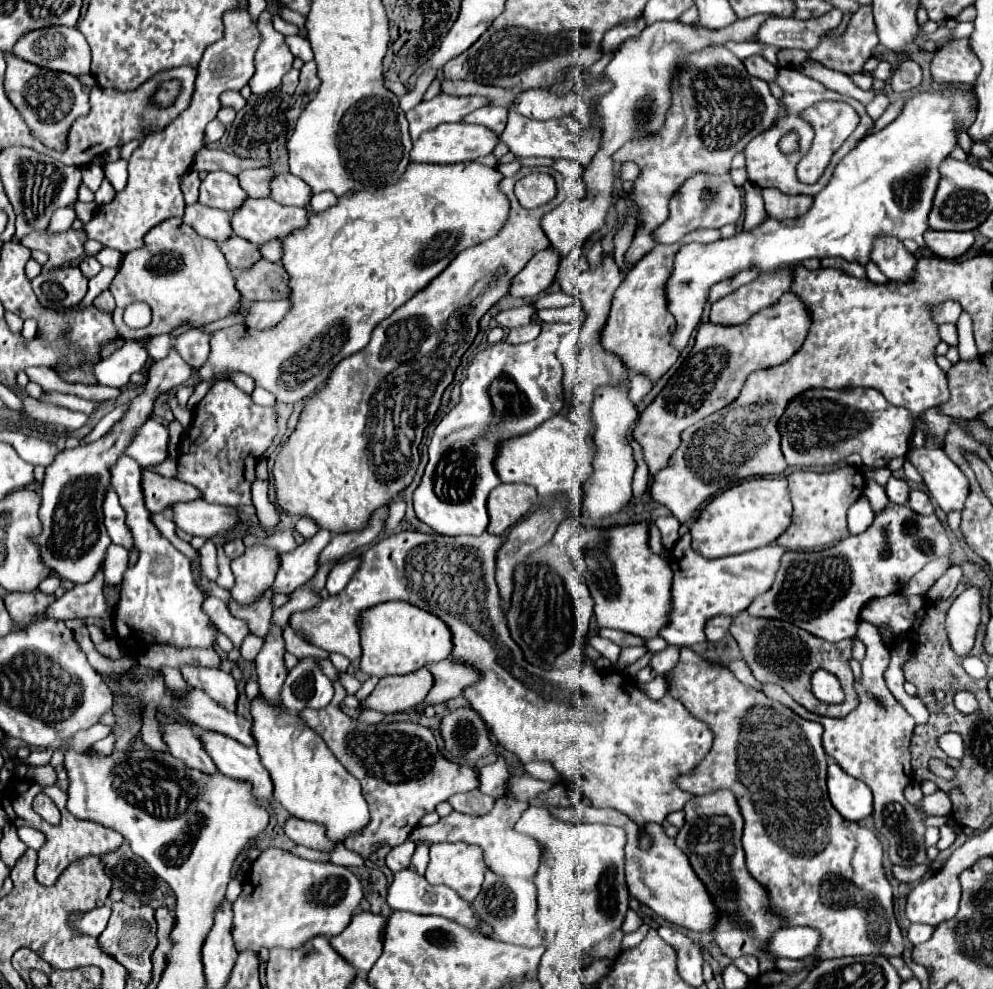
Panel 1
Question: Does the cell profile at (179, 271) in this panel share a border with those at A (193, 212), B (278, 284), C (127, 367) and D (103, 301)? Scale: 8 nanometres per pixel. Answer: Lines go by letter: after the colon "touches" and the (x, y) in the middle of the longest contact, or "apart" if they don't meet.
A: touches (196, 231)
B: touches (236, 288)
C: touches (133, 339)
D: touches (113, 298)

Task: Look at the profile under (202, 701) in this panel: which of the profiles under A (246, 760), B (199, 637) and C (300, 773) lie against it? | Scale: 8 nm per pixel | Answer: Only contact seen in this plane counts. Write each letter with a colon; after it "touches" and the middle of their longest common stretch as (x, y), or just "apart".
A: touches (228, 737)
B: apart
C: touches (252, 731)

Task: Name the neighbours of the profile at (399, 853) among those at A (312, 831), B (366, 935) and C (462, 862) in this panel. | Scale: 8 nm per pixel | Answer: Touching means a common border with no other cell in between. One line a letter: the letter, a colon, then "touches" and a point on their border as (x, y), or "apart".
A: apart
B: apart
C: apart

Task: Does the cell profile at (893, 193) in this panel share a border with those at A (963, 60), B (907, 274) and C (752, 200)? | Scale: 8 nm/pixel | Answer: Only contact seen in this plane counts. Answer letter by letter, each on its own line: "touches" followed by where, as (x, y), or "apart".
A: touches (949, 85)
B: touches (879, 236)
C: touches (756, 226)

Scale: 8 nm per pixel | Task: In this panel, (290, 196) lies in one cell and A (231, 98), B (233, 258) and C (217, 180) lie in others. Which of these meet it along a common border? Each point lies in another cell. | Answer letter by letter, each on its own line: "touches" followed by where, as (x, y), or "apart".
A: apart
B: apart
C: apart

